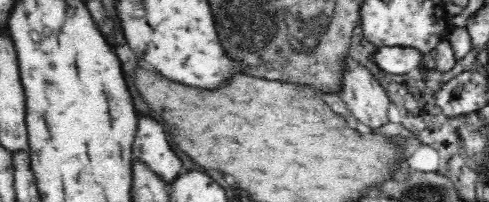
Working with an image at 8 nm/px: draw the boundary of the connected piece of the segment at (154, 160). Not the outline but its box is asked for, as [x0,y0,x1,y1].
[132,118,183,184]

